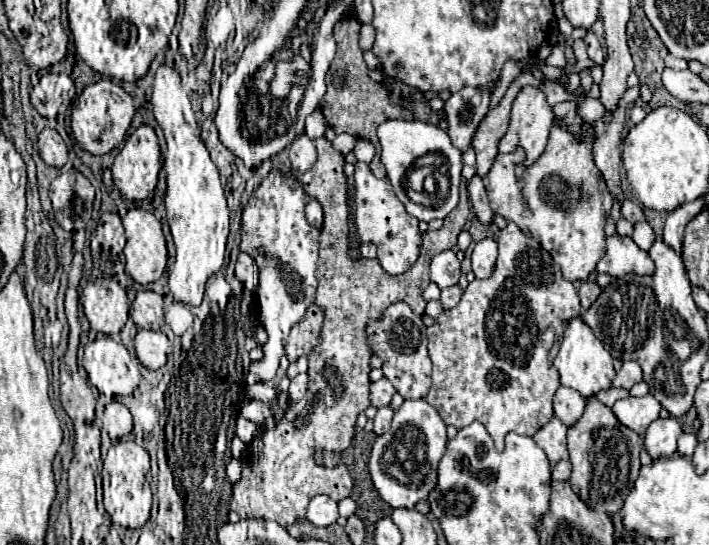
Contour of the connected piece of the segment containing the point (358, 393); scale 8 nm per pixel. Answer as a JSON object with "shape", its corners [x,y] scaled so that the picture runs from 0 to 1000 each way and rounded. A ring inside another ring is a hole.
{"shape":[[[446,253],[443,261],[446,261],[446,272],[449,272],[449,294],[423,330],[429,352],[437,363],[446,363],[454,374],[454,385],[457,385],[457,411],[454,411],[454,422],[451,422],[451,477],[449,477],[449,492],[446,492],[449,536],[446,536],[446,550],[443,550],[457,569],[457,598],[454,598],[454,613],[451,613],[449,635],[434,653],[437,712],[434,712],[432,727],[423,738],[409,741],[406,756],[389,778],[384,796],[378,793],[378,796],[361,804],[361,807],[355,807],[347,818],[347,829],[341,833],[341,855],[344,855],[341,881],[336,888],[330,888],[330,910],[327,910],[327,925],[324,925],[324,932],[339,950],[386,954],[386,958],[392,958],[401,969],[406,961],[412,961],[417,950],[429,950],[432,947],[434,921],[446,906],[463,906],[474,921],[480,921],[482,914],[494,910],[496,877],[491,870],[491,859],[482,848],[474,851],[474,855],[457,855],[451,837],[457,829],[482,829],[482,826],[488,826],[494,818],[496,804],[499,804],[502,763],[522,745],[522,734],[519,734],[522,668],[519,664],[522,664],[525,642],[516,635],[516,591],[522,591],[522,583],[533,583],[533,576],[539,576],[539,569],[550,554],[561,554],[561,550],[575,554],[575,561],[581,561],[584,576],[590,576],[590,580],[598,576],[601,550],[595,547],[595,532],[606,521],[606,477],[615,466],[621,466],[623,459],[643,451],[643,437],[646,437],[649,422],[654,418],[660,389],[663,389],[660,349],[657,349],[660,330],[652,327],[646,378],[626,400],[626,411],[623,411],[621,422],[612,422],[612,426],[604,422],[604,426],[595,429],[595,462],[592,462],[590,477],[584,481],[584,488],[578,495],[573,495],[570,503],[553,506],[553,503],[542,499],[542,492],[536,488],[533,473],[525,473],[525,477],[522,473],[511,473],[505,481],[494,477],[494,470],[491,470],[491,429],[494,429],[494,415],[491,415],[491,345],[488,345],[488,323],[482,316],[485,286],[480,279],[474,279],[468,272],[468,261],[463,261],[460,253]]]}

